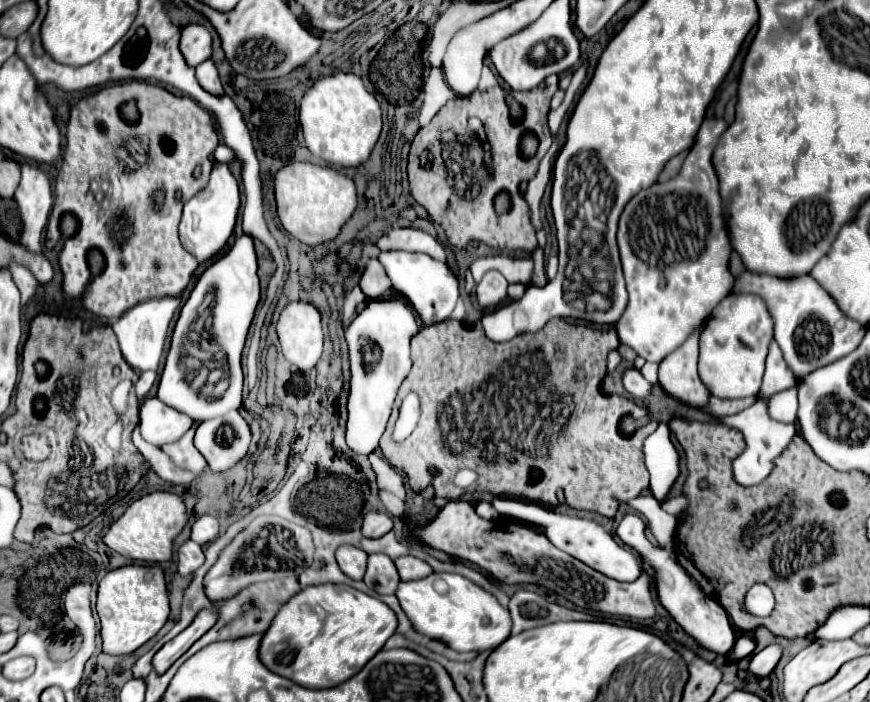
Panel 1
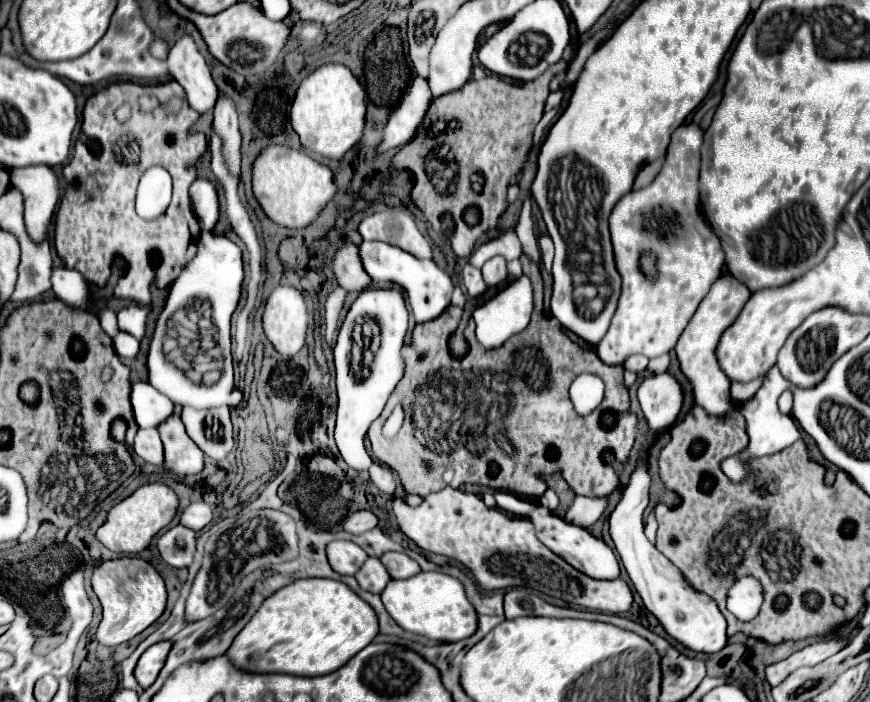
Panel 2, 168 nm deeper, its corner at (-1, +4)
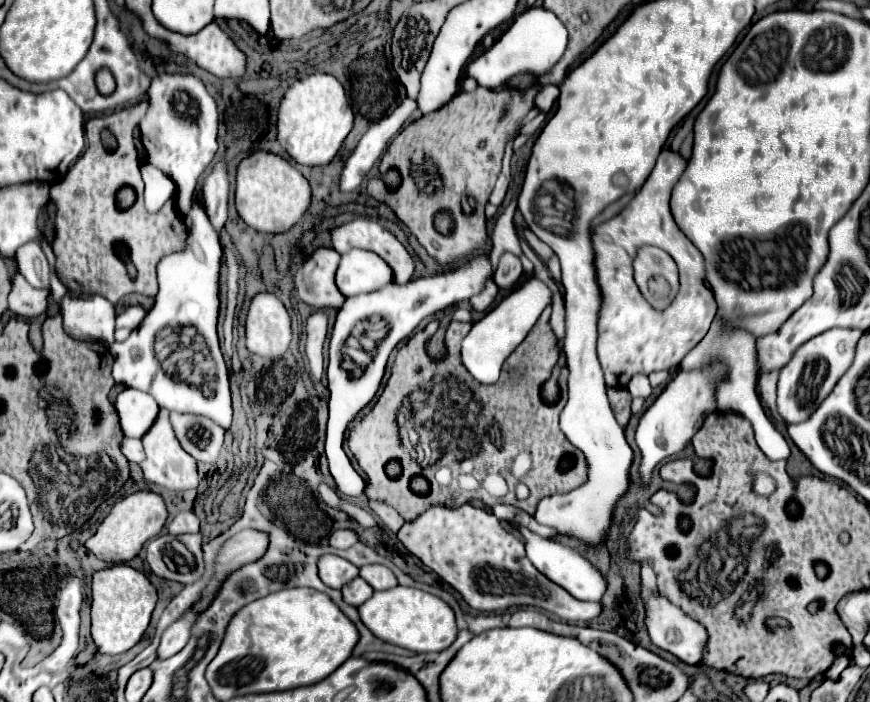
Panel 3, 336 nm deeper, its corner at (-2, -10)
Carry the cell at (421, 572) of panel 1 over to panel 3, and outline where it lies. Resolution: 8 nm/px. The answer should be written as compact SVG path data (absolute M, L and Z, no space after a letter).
M384 564L362 566L362 568L360 568L360 576L362 576L374 590L390 590L390 588L398 586L396 574L394 574L388 566L384 566Z

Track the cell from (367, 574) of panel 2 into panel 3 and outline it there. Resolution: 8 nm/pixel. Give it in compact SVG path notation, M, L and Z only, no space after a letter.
M356 578L354 582L348 582L348 586L342 588L342 594L344 594L344 602L352 606L362 606L368 598L372 598L374 590L372 586L368 586L368 582L362 582L362 578Z

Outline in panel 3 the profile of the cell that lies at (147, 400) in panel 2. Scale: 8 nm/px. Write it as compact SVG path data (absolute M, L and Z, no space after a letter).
M136 388L120 392L114 406L120 416L120 426L130 438L142 438L152 428L160 412L154 398Z

